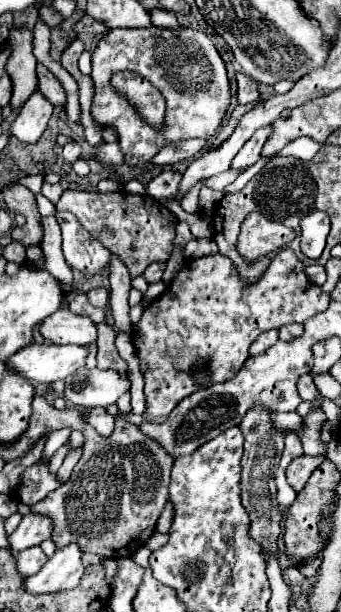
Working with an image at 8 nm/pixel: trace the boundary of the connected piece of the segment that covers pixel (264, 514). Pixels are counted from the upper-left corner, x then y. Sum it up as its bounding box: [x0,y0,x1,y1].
[240,406,284,560]

